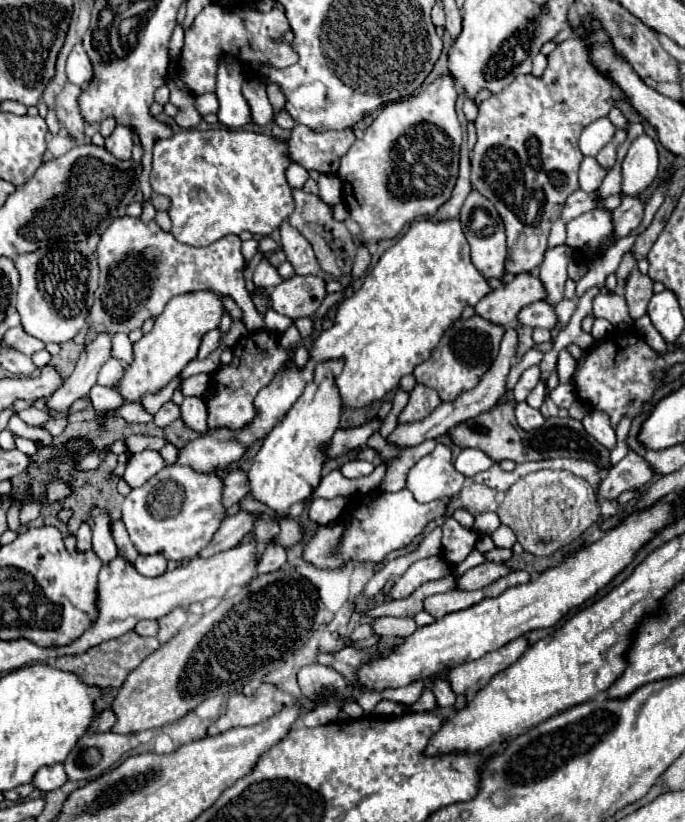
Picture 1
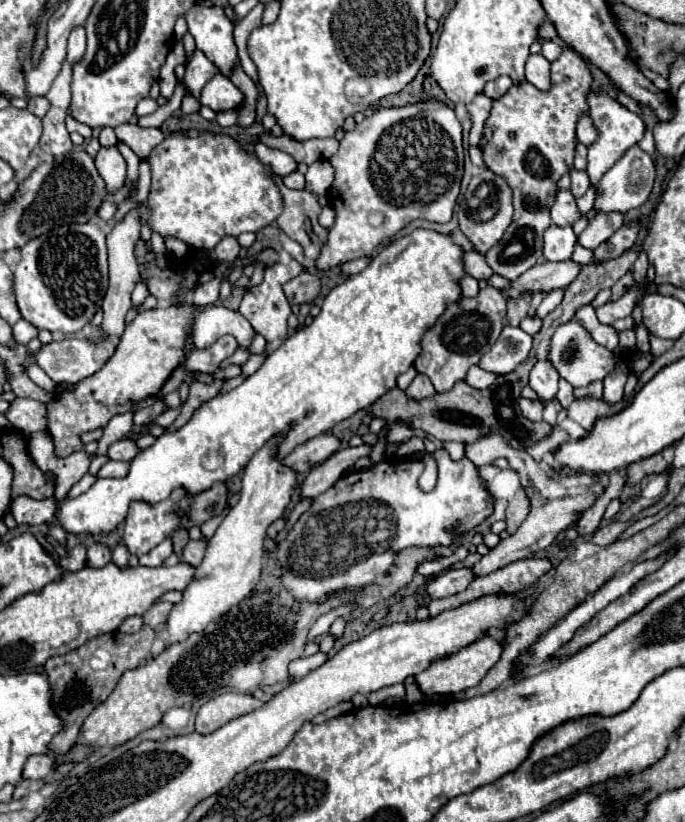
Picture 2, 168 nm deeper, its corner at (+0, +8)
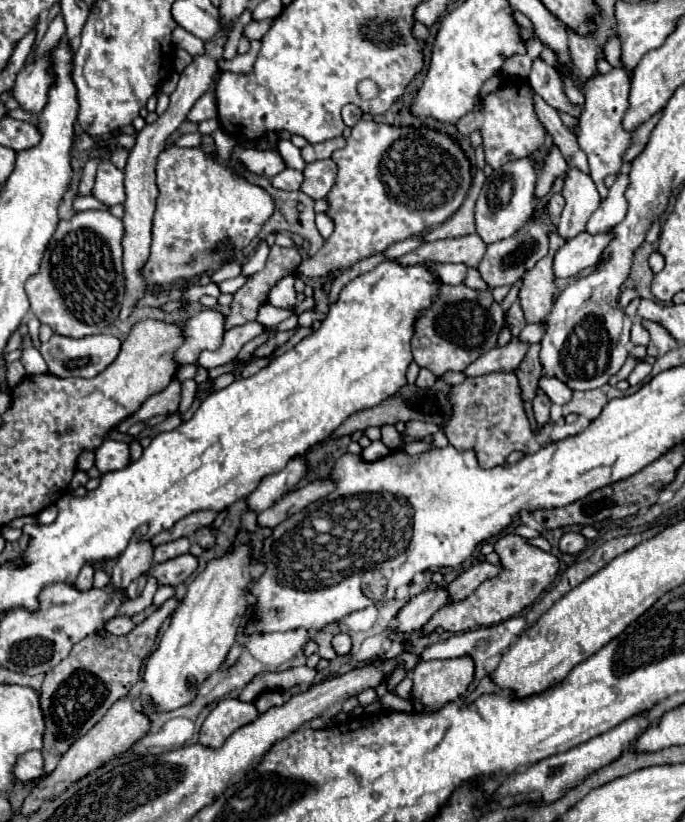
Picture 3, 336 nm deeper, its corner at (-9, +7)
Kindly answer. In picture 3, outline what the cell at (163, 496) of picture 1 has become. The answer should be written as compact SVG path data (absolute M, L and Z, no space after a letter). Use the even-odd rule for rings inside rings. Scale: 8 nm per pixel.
M148 524L140 526L134 532L128 548L120 554L120 558L112 570L112 582L118 588L126 588L136 576L150 570L154 546L150 540L142 540L146 536L146 532L148 532Z

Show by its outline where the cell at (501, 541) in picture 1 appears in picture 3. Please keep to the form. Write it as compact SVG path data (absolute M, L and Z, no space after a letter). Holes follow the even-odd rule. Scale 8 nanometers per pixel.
M516 534L502 536L494 544L494 550L500 556L504 570L496 578L482 582L482 586L478 586L478 590L474 590L474 594L470 594L468 598L440 608L426 622L426 626L422 628L424 632L432 632L438 626L448 632L464 632L464 630L472 630L478 626L492 626L492 624L498 624L512 616L518 616L556 580L556 574L560 570L560 562L554 554L526 544L526 538L520 538Z

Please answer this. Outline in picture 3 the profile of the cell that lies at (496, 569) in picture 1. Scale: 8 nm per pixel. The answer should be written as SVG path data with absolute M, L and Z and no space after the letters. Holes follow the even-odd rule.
M446 586L430 588L422 594L410 598L410 602L406 602L402 606L402 610L398 612L398 628L396 630L402 634L410 634L412 630L422 628L434 616L434 612L438 612L448 602L450 602L450 594L448 594Z

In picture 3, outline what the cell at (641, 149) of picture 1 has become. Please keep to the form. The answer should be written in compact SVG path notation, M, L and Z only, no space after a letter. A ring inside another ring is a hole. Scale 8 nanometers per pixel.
M622 174L622 176L616 178L612 188L608 188L608 196L602 200L598 210L590 216L590 220L586 224L586 232L598 234L598 232L610 230L610 228L614 228L618 222L622 222L626 218L628 202L626 202L624 192L628 190L628 186L630 186L628 174Z

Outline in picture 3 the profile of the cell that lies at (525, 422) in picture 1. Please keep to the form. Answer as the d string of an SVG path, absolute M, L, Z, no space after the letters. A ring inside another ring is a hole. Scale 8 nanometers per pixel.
M538 394L532 402L532 408L534 408L534 416L536 416L536 422L538 426L546 424L550 420L550 406L552 402L546 398L546 394Z

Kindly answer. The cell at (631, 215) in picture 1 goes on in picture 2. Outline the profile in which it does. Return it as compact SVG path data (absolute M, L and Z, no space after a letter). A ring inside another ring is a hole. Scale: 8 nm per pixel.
M621 213L597 215L585 227L585 231L577 237L577 245L581 245L583 249L591 249L593 251L593 249L597 249L597 245L607 241L621 225L623 225L623 215Z

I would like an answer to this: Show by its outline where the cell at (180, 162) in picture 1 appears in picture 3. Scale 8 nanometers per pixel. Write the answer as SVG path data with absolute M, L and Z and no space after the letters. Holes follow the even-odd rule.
M178 146L166 148L158 156L156 176L160 194L152 226L152 250L142 270L148 284L168 286L178 280L190 280L206 274L208 268L220 266L222 258L240 254L274 214L274 200L262 186L250 184L236 170L220 162L216 154L210 154L202 148L178 148Z

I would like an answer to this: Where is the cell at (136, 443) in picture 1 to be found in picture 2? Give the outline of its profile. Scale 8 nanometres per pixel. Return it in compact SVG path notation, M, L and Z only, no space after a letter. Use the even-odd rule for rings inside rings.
M213 379L211 383L193 381L193 383L189 385L189 397L187 397L187 401L185 401L183 407L181 407L181 415L177 417L177 421L175 421L171 427L167 427L167 431L175 431L175 429L183 427L183 425L191 419L193 411L195 411L199 405L203 405L205 401L209 401L211 397L215 397L215 395L221 391L221 387L223 387L223 379Z

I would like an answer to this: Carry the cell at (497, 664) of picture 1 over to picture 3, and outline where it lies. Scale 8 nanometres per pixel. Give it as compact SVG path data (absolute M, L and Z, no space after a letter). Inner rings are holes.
M470 656L420 662L412 672L412 700L418 698L426 710L438 710L460 698L474 680L474 674L476 664Z

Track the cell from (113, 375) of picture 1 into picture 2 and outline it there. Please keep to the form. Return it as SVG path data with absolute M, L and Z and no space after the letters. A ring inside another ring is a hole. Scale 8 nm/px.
M61 339L61 341L51 341L47 345L41 345L41 349L35 355L35 363L55 381L55 383L77 383L89 375L93 375L95 371L99 371L109 357L115 353L115 345L109 339Z

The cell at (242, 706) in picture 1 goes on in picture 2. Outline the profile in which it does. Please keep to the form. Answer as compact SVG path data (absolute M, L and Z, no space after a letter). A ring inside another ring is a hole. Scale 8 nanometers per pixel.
M223 693L211 701L207 701L195 721L195 731L201 735L209 735L229 723L235 717L247 715L255 709L259 709L265 701L255 699L253 695L243 695L243 693Z

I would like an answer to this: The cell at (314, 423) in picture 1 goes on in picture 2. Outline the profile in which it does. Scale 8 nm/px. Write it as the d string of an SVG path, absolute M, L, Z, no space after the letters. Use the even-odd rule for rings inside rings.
M277 439L267 441L267 445L259 449L245 467L239 503L225 515L215 535L209 539L205 557L195 569L193 581L185 587L183 599L175 603L169 613L165 649L173 643L185 641L191 633L205 631L205 625L209 625L209 621L217 621L219 617L229 613L231 607L239 605L255 589L261 573L263 539L267 527L275 519L283 517L287 505L293 499L293 489L297 483L295 471L283 467L283 463L275 459L275 447Z

